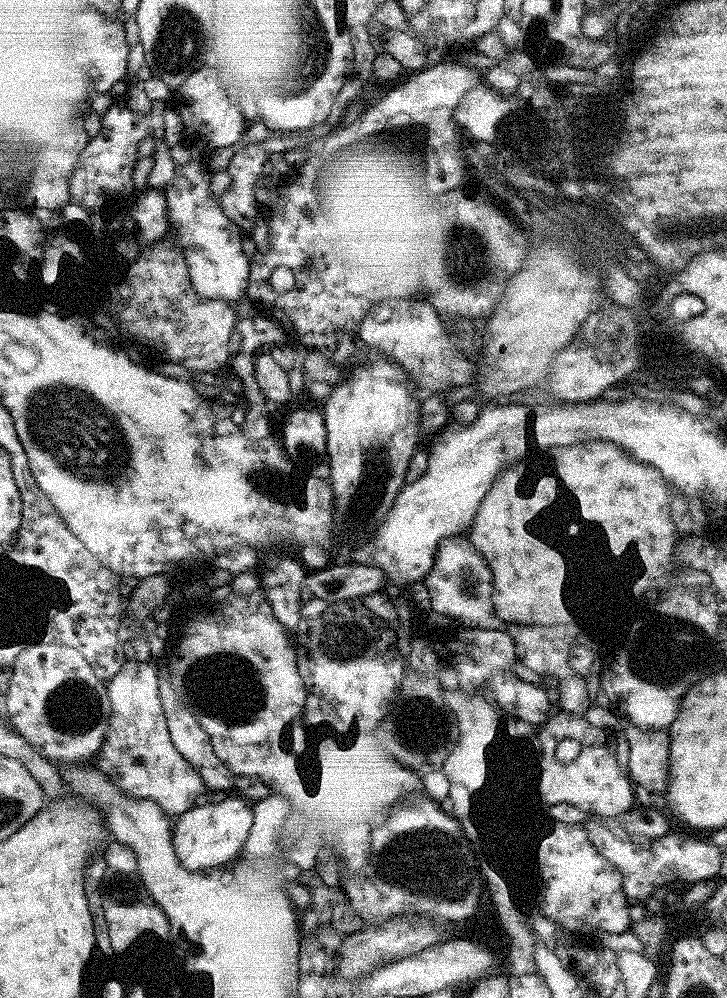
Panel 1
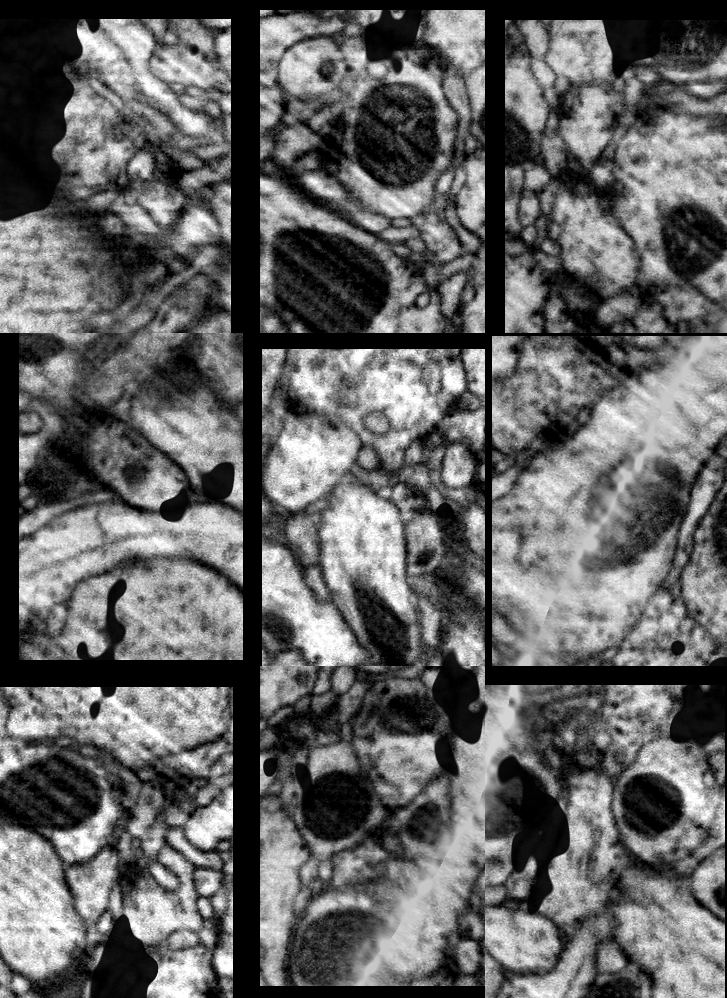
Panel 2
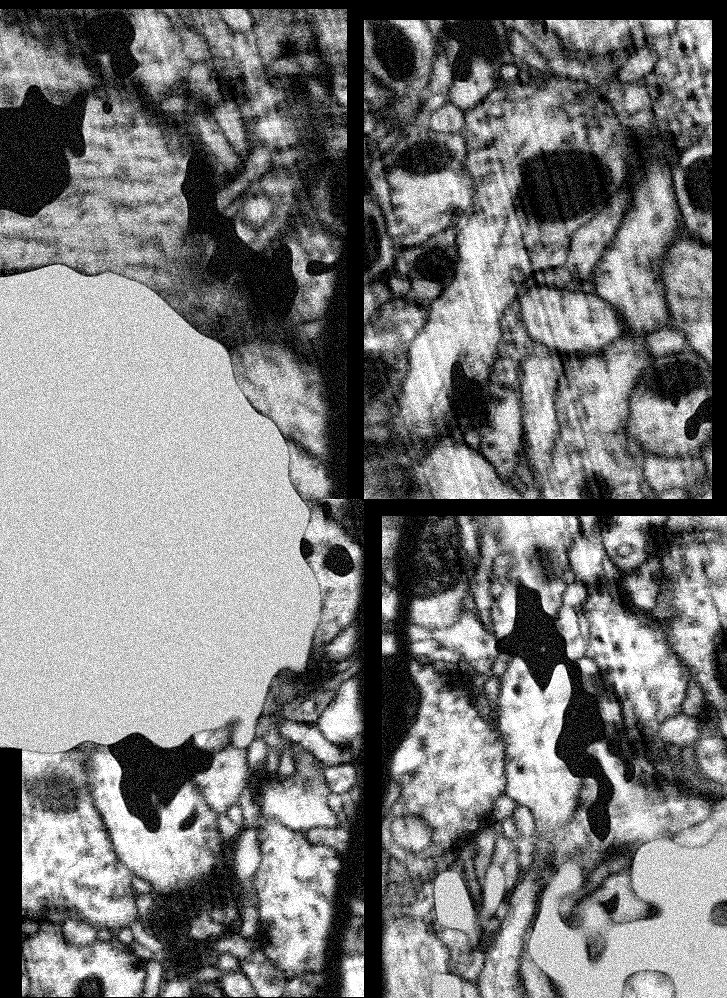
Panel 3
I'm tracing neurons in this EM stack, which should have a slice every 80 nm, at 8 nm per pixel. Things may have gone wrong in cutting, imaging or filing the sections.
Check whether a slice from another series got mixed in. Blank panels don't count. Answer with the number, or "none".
none

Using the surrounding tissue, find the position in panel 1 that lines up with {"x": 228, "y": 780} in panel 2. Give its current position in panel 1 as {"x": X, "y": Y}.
{"x": 498, "y": 659}

